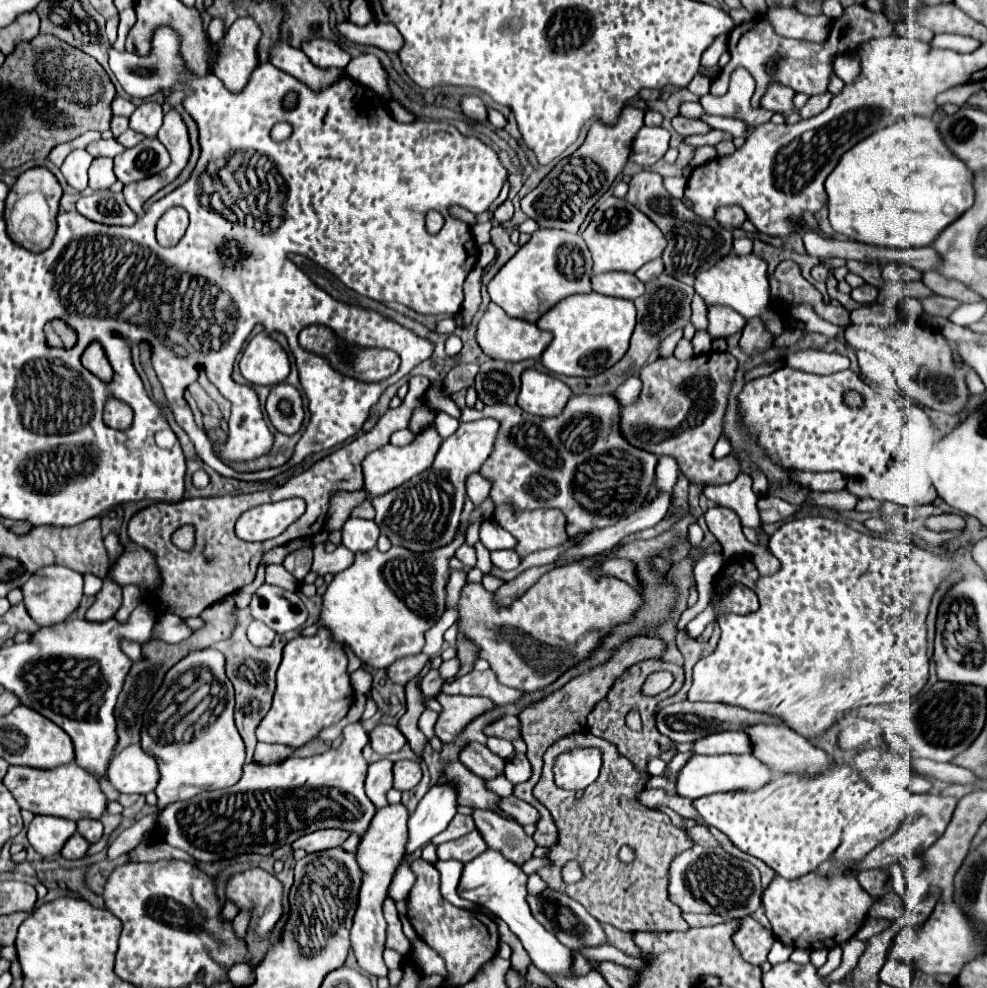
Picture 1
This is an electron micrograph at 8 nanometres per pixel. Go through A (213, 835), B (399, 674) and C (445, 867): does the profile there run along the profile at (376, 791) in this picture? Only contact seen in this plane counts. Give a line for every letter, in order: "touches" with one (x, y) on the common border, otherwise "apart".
A: touches (365, 791)
B: apart
C: apart

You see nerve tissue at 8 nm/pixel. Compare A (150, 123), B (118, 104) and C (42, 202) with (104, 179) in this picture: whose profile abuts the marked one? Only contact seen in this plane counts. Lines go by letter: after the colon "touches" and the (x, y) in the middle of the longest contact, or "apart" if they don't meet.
A: apart
B: apart
C: apart

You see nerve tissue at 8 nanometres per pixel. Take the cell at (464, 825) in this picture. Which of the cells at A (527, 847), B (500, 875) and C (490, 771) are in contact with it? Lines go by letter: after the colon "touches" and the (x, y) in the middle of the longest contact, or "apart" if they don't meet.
A: touches (473, 821)
B: apart
C: apart

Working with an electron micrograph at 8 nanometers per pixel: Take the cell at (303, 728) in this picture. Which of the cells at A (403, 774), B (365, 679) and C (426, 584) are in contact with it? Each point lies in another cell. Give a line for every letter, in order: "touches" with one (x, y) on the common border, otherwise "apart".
A: apart
B: touches (351, 685)
C: touches (329, 633)

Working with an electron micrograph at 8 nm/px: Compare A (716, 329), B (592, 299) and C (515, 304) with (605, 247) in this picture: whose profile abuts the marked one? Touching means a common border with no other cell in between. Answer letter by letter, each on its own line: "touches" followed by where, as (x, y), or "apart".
A: apart
B: apart
C: touches (589, 252)

